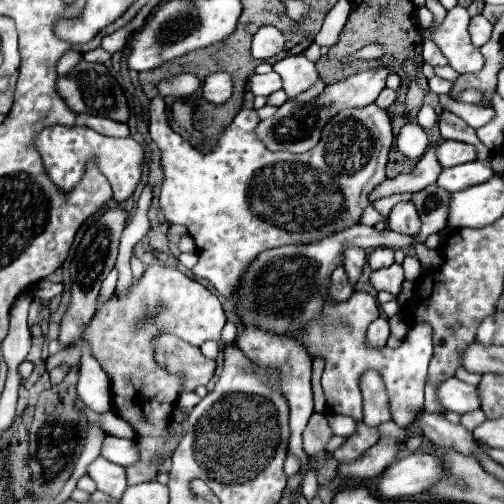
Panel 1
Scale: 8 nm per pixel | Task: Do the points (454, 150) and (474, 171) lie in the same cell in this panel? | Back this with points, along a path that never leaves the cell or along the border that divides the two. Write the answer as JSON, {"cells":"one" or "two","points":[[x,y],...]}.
{"cells":"two","points":[[444,169],[453,166],[458,166],[459,164],[466,164],[467,162],[473,162],[473,160],[478,159]]}

